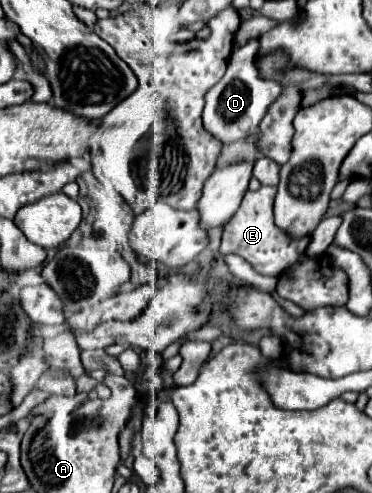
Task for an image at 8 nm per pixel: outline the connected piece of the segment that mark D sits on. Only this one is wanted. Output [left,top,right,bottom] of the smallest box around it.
[204,38,280,144]

